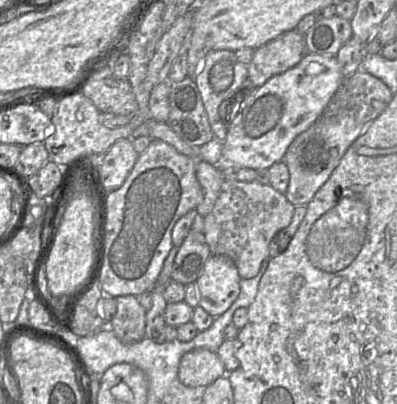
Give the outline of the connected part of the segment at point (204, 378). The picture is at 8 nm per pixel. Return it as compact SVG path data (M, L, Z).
M196 348L180 359L178 378L185 386L208 386L225 375L226 369L217 352Z

